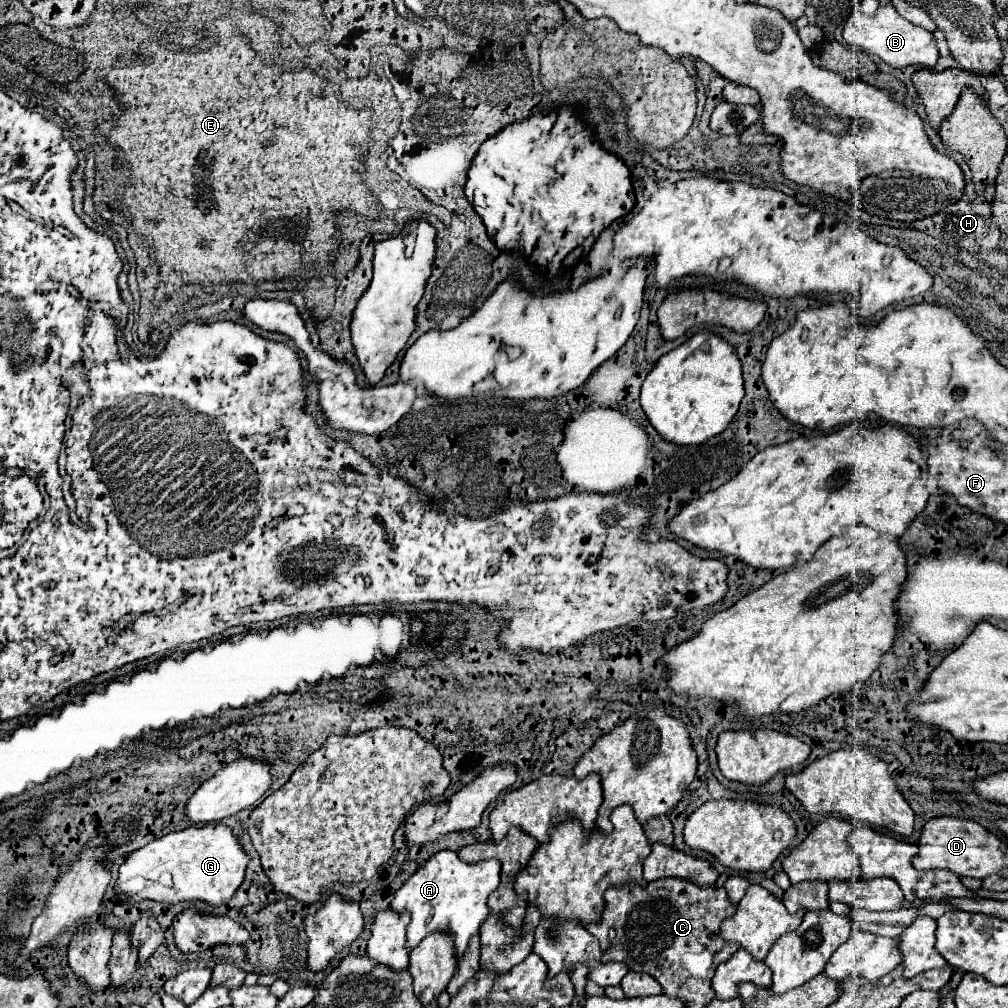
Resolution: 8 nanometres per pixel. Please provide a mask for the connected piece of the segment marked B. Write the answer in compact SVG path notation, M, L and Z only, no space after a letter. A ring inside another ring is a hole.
M892 5L878 7L874 17L864 17L856 9L844 27L844 39L848 45L864 51L870 57L878 57L880 61L888 63L894 69L904 69L908 65L920 65L926 69L934 69L938 61L938 49L932 39L932 33L902 19Z

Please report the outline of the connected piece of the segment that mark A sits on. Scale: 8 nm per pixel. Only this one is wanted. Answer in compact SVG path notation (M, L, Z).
M440 851L436 853L434 857L430 857L394 895L390 907L392 911L396 913L404 913L408 911L412 921L408 925L408 939L406 939L406 945L408 949L414 949L420 945L420 941L430 935L430 933L452 933L454 935L454 949L456 949L456 955L458 959L464 957L464 951L468 949L470 945L470 939L474 935L478 935L482 923L486 921L486 917L490 915L488 911L488 895L492 891L496 891L500 885L500 863L496 863L496 859L490 859L490 861L480 861L480 863L474 863L474 865L468 865L468 863L462 863L458 859L458 855L454 851Z

